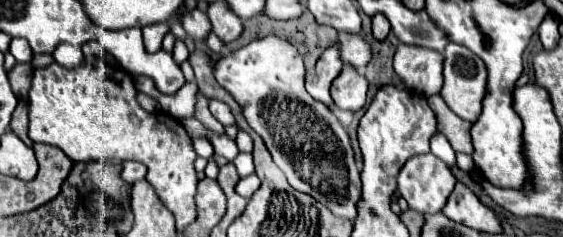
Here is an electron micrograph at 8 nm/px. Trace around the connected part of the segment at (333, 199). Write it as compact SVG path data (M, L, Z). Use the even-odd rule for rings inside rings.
M269 35L263 39L251 41L247 47L239 49L227 57L217 59L213 63L213 73L215 73L217 83L221 87L225 87L233 95L233 99L241 105L247 123L251 125L251 129L255 133L261 135L273 161L285 173L289 185L297 191L311 195L313 199L323 203L337 217L345 217L345 219L353 221L357 217L355 205L361 197L361 179L359 179L359 171L353 163L349 135L345 133L343 125L333 115L333 111L325 103L315 101L305 91L305 67L303 67L303 59L301 59L299 51L295 49L295 45L277 35ZM331 155L339 155L341 163L331 161Z

